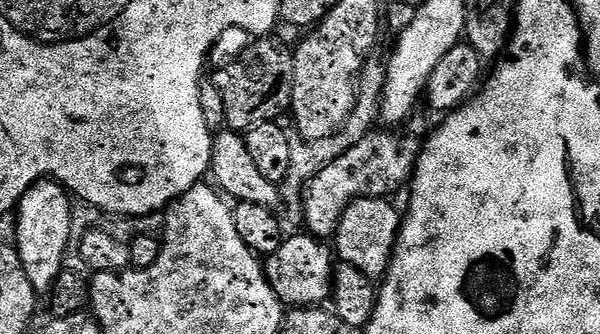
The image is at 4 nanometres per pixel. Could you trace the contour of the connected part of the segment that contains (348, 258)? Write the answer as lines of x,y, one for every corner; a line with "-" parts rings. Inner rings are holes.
367,198
347,205
335,236
336,258
361,270
374,281
380,280
393,263
393,250
397,247
397,234
401,232
403,222
402,212
397,212
389,202
388,198

